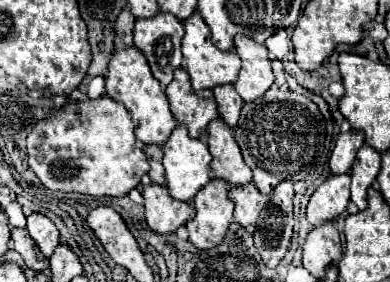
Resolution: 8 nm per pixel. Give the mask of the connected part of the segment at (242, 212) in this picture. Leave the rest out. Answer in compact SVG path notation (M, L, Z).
M254 184L240 186L240 188L230 188L228 198L234 202L234 221L242 227L255 224L260 212L270 200L268 196L260 194Z

